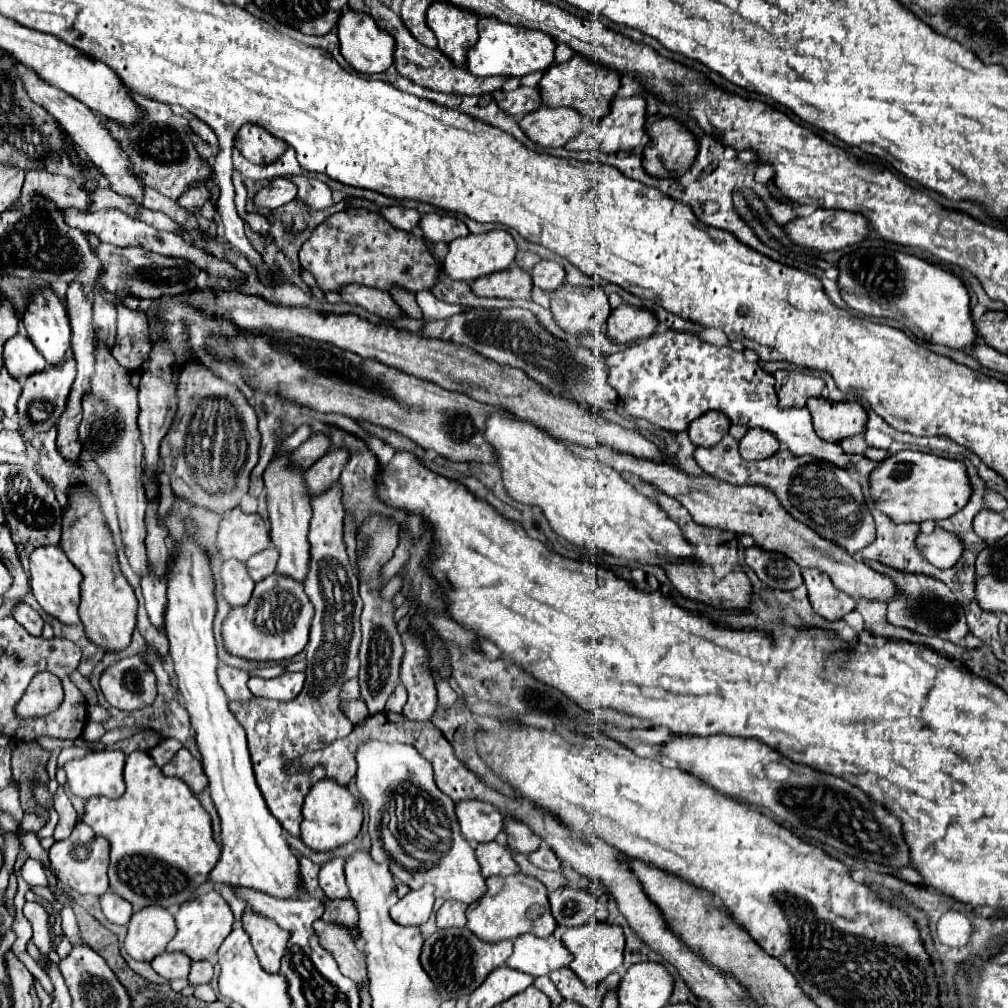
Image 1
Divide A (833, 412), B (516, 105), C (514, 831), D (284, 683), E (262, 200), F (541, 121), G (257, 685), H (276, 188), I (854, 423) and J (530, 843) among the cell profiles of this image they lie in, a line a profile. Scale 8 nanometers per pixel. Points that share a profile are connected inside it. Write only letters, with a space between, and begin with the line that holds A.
A I
B
C J
D G
E H
F

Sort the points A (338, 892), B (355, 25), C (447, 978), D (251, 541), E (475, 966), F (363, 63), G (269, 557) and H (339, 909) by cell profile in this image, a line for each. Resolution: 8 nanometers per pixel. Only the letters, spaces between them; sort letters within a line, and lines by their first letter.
A
B F
C E
D
G
H

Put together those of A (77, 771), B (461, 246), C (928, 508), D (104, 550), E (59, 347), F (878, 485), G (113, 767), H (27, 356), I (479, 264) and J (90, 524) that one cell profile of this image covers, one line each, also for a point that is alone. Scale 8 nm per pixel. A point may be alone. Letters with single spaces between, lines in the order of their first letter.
A G
B I
C F
D J
E
H

